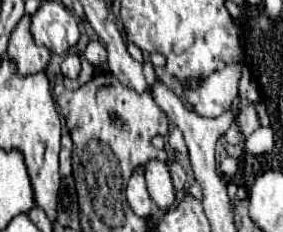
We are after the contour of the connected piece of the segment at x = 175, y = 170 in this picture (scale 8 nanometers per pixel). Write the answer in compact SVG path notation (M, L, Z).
M173 161L169 165L169 171L171 171L171 179L173 179L175 191L183 191L187 187L187 171L185 171L185 167L181 163Z

